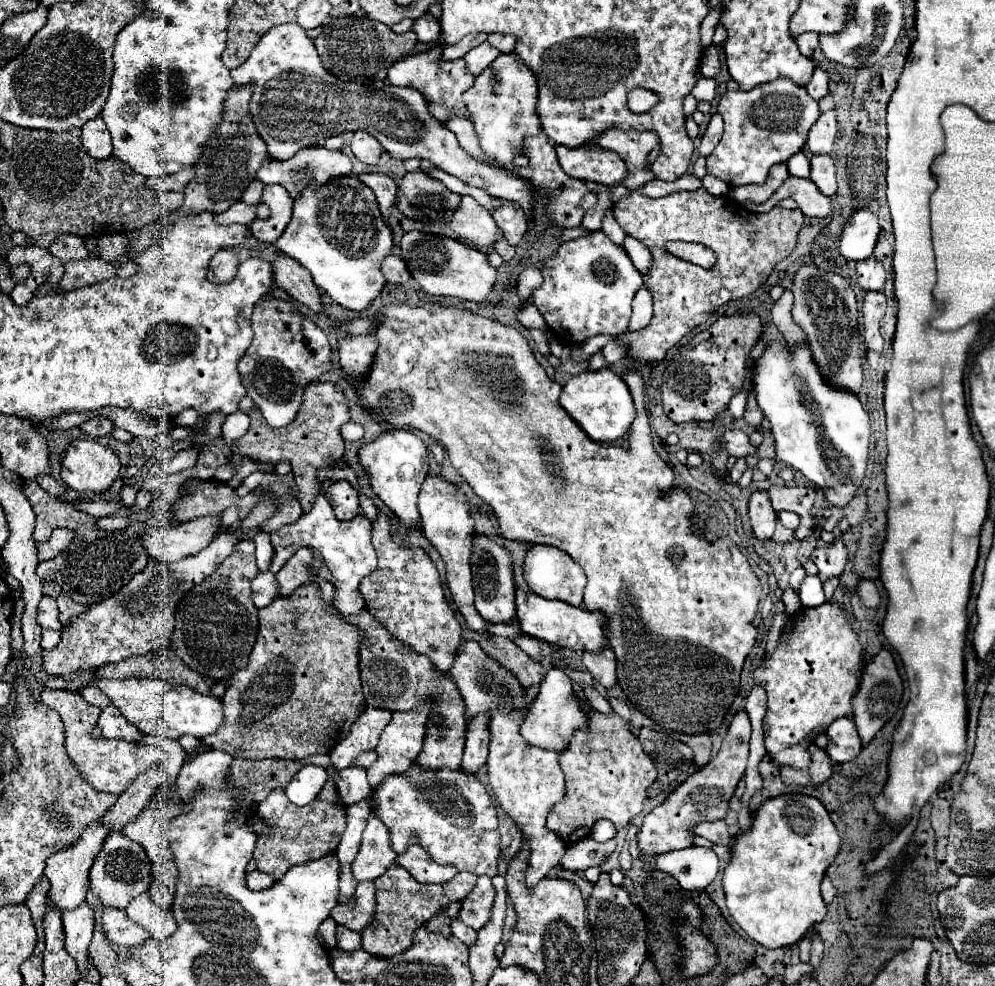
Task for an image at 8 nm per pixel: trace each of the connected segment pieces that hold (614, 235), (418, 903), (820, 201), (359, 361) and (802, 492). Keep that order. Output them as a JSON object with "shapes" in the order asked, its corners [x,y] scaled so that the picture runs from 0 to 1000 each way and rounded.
{"shapes":[[[[612,212],[607,221],[606,221],[606,229],[604,229],[604,233],[618,245],[618,247],[624,247],[626,245],[626,241],[630,239],[624,231],[622,231],[622,227],[618,225],[618,221],[616,218],[615,212]]],[[[393,876],[393,880],[389,880],[389,884],[377,892],[379,925],[377,925],[377,933],[363,947],[365,963],[385,972],[393,972],[401,966],[407,966],[415,955],[417,943],[429,937],[435,929],[439,929],[451,917],[465,915],[469,905],[473,905],[473,901],[477,899],[477,892],[479,892],[477,886],[461,884],[455,892],[445,897],[421,897],[419,892],[415,892],[415,888],[407,880],[403,880],[401,876]]],[[[793,178],[771,205],[761,208],[749,204],[746,207],[754,215],[765,217],[773,215],[779,209],[779,205],[790,201],[797,201],[809,219],[827,221],[835,215],[835,203],[831,199],[827,199],[823,195],[823,191],[819,191],[817,183],[815,181],[801,181],[801,178]]],[[[373,341],[343,343],[341,345],[341,367],[345,373],[345,381],[349,385],[367,381],[377,355],[379,355],[379,347]]],[[[779,491],[773,495],[773,503],[775,503],[775,511],[777,515],[783,517],[795,517],[801,519],[804,524],[804,532],[799,538],[799,544],[803,548],[811,546],[815,542],[817,535],[821,535],[826,531],[825,526],[818,525],[815,522],[820,498],[816,495],[803,495],[803,493],[785,493]]]]}

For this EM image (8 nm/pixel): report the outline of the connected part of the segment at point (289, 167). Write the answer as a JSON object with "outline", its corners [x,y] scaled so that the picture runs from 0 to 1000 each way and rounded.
{"outline":[[[311,148],[311,150],[301,152],[290,162],[270,160],[260,170],[258,183],[262,183],[262,185],[278,185],[278,187],[288,191],[292,201],[296,201],[303,195],[305,187],[309,187],[309,178],[317,178],[321,185],[325,185],[325,183],[331,183],[333,178],[347,178],[347,176],[353,176],[353,160],[349,156],[345,156],[343,152],[329,152],[329,150],[323,150],[323,148]]]}

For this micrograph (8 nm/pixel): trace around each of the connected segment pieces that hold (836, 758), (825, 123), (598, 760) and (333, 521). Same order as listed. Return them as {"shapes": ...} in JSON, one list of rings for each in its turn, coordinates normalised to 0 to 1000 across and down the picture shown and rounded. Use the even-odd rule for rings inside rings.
{"shapes":[[[[845,726],[839,730],[839,734],[833,734],[831,748],[833,748],[833,753],[831,753],[829,763],[833,765],[833,769],[837,773],[853,773],[867,759],[861,738],[859,738],[857,730],[851,726]]],[[[839,112],[827,114],[823,122],[815,128],[813,138],[811,138],[811,150],[815,156],[835,156],[837,142],[841,136],[841,122],[839,122]]],[[[598,722],[592,726],[592,734],[592,742],[578,742],[570,763],[562,765],[570,805],[550,828],[550,836],[554,834],[552,840],[562,844],[570,856],[592,848],[594,838],[602,830],[614,832],[620,842],[630,838],[646,822],[650,809],[648,801],[660,789],[654,769],[646,763],[640,746],[634,744],[620,724],[608,726]]],[[[319,507],[311,519],[303,521],[298,529],[284,533],[278,540],[272,540],[272,550],[276,558],[274,570],[270,574],[272,580],[280,580],[280,576],[303,554],[313,554],[325,562],[329,576],[333,578],[335,594],[337,594],[335,615],[347,623],[363,623],[367,619],[367,609],[361,600],[361,590],[363,586],[373,582],[379,574],[379,564],[373,552],[373,529],[367,523],[357,523],[353,527],[339,527],[335,515],[331,511],[327,513],[327,507]]]]}

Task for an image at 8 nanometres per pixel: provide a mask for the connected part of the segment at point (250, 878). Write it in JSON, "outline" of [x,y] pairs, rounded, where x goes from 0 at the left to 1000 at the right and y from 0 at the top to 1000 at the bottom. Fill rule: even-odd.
{"outline":[[[254,882],[252,886],[248,886],[248,899],[252,903],[266,903],[266,901],[272,901],[274,897],[276,897],[276,892],[262,882]]]}

